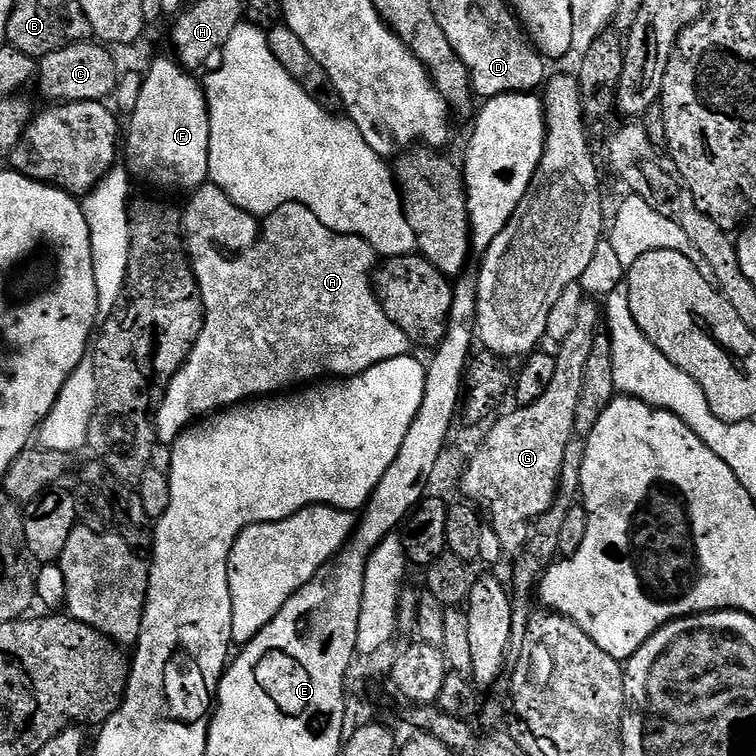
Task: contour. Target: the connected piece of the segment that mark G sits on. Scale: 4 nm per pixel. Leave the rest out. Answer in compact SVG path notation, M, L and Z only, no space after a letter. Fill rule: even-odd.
M585 298L578 309L578 322L574 330L555 349L556 369L550 387L538 402L525 408L517 407L513 416L501 415L496 425L488 432L488 437L480 444L480 449L472 456L472 461L464 468L464 477L460 480L460 488L467 499L481 513L488 512L490 526L498 534L501 549L505 553L520 552L529 547L534 535L534 525L542 519L556 503L560 490L562 462L566 458L566 450L574 442L576 436L576 415L578 414L578 398L582 398L582 382L586 375L586 362L594 350L594 338L602 332L602 308Z

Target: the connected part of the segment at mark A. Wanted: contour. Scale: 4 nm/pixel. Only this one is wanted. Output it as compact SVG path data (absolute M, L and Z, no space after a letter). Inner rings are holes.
M206 182L201 188L195 189L191 196L192 201L189 202L188 209L183 209L182 212L184 243L188 250L188 261L192 263L192 273L196 276L200 287L200 297L204 303L204 329L187 360L175 369L176 377L169 382L168 393L165 394L164 401L161 404L159 401L155 409L156 438L161 445L175 444L177 438L186 430L191 429L192 425L201 418L207 418L233 406L239 406L253 398L268 398L273 394L295 389L297 386L308 386L313 382L323 381L325 378L357 376L382 362L409 355L413 351L414 346L408 341L406 334L402 334L402 330L398 330L398 326L394 326L394 322L386 318L386 310L382 310L374 287L374 273L378 267L378 257L376 251L365 240L350 234L338 234L322 226L322 222L318 222L318 218L314 218L314 214L301 204L287 204L274 210L269 216L261 218L251 216L249 212L244 212L238 206L234 206L234 202L230 202L230 198L226 198L224 191L214 182Z

